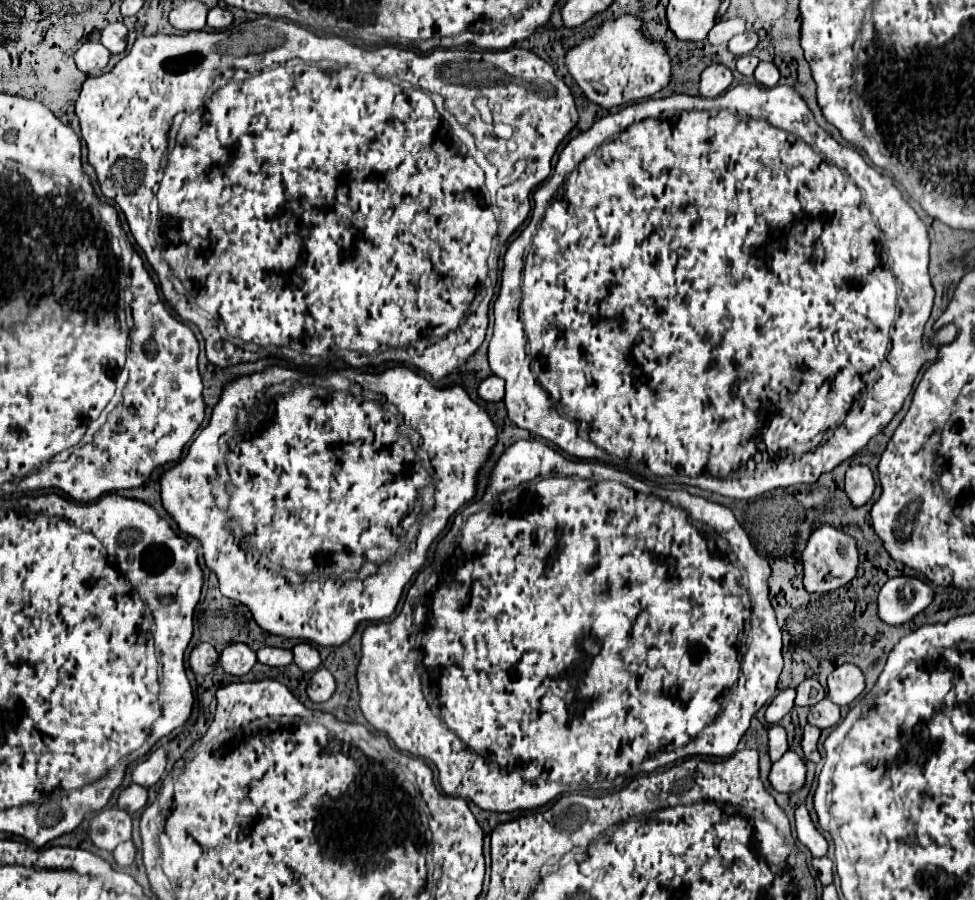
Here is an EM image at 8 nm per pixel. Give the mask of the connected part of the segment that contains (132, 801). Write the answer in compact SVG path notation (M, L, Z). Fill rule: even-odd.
M130 784L128 788L124 788L120 792L120 796L118 796L118 808L124 810L124 812L128 812L128 814L132 814L132 812L144 808L146 806L146 800L148 800L146 788L136 786L136 784Z

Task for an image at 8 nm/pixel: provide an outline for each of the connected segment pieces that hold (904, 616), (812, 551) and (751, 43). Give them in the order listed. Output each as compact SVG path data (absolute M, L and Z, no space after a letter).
M898 576L888 580L878 596L878 614L884 622L900 626L926 610L936 592L916 576Z
M820 524L808 538L806 548L802 552L802 566L804 566L804 588L810 594L826 594L846 586L858 570L858 546L852 536L842 532L832 524Z
M744 32L744 34L738 34L734 36L730 42L728 42L728 48L732 54L736 56L742 56L742 54L750 54L756 46L758 46L760 38L756 32Z

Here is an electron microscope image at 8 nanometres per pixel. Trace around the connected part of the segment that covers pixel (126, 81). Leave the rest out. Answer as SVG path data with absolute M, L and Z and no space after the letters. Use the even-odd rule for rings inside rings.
M262 16L262 18L258 18L258 20L256 20L256 22L250 22L250 24L248 24L248 26L246 26L246 28L244 28L244 30L234 30L234 28L226 28L226 30L216 30L216 32L204 32L204 30L200 30L200 32L186 32L186 34L152 34L152 36L138 36L138 40L136 40L136 42L134 42L134 46L132 46L132 48L130 48L130 52L128 52L128 54L126 54L126 56L124 56L124 58L122 58L122 60L120 60L120 62L118 62L118 64L116 64L116 66L114 66L114 68L112 68L112 70L110 70L110 72L104 72L104 74L98 74L98 76L92 76L92 78L88 78L88 80L86 80L86 82L84 82L84 86L82 86L82 92L80 92L80 98L78 98L78 102L76 102L76 116L78 116L78 120L80 120L80 128L82 128L82 138L84 138L84 142L86 142L86 146L88 146L88 160L90 160L90 164L92 164L92 166L94 166L94 170L96 170L96 174L98 174L98 182L100 182L100 188L102 188L102 194L104 194L104 196L106 196L106 198L110 198L110 200L114 200L114 202L116 202L116 204L118 204L118 206L120 206L120 208L122 208L122 212L124 212L124 214L126 214L126 220L128 220L128 226L130 226L130 232L132 232L132 236L133 236L133 237L134 237L134 238L136 238L136 242L138 242L138 246L140 246L140 248L142 248L142 250L144 250L144 252L146 252L146 254L148 254L148 252L150 252L150 236L148 236L148 230L150 230L150 202L152 202L152 198L154 198L154 192L156 192L156 186L144 186L144 180L146 180L146 172L148 172L148 170L150 170L150 168L152 168L152 170L154 170L154 168L158 168L158 172L160 172L160 162L162 162L162 158L164 158L164 154L166 154L166 150L168 150L168 138L170 138L170 134L168 134L168 132L170 132L170 126L172 126L172 118L174 118L174 116L176 116L176 114L178 114L178 112L190 112L190 110L192 110L192 114L186 114L186 118L184 118L184 120L182 120L182 126L180 126L180 130L178 130L178 136L176 136L176 144L174 144L174 148L172 148L172 150L170 150L170 154L168 154L168 160L166 160L166 170L164 170L164 178L162 178L162 182L160 182L160 190L158 190L158 194L156 194L156 196L158 196L158 202L160 202L160 226L162 226L162 228L160 228L160 234L162 234L162 238L164 238L164 244L166 244L166 246L164 246L164 260L166 260L166 262L168 262L168 264L170 264L170 268L172 268L172 270L174 270L174 274L176 274L176 276L178 276L178 278L180 278L180 282L182 282L182 284L184 284L184 288L186 288L186 290L188 290L188 292L186 292L186 290L176 290L176 286L174 286L174 284L172 284L172 282L170 282L170 280L164 280L164 278L160 278L160 286L162 286L162 292L164 292L164 296L166 296L166 300L168 300L168 302L170 302L170 306L172 306L172 308L174 308L174 310L176 310L176 314L178 314L178 316L180 316L180 318L182 318L182 320L184 320L184 322L192 322L192 324L196 324L196 326L198 326L198 328L200 328L200 332L202 332L202 336L204 336L204 340L206 340L206 356L208 356L208 360L210 360L210 362L212 362L212 364L216 364L216 366L222 366L222 368L226 368L226 366L234 366L234 364L240 364L240 362L250 362L250 360L256 360L256 354L258 354L258 350L252 350L252 348L228 348L228 342L246 342L246 344L250 344L250 346L268 346L268 344L276 344L276 346L290 346L290 348L294 348L294 350L300 350L300 352L304 352L304 354L310 354L310 356L322 356L322 354L324 354L324 352L328 352L328 350L332 350L332 348L334 348L334 346L338 346L338 348L346 348L346 350L352 350L352 352L358 352L358 354L368 354L368 356L374 356L374 358L376 358L376 364L382 364L382 362L390 362L390 360L392 360L392 362L404 362L404 364L408 364L408 354L412 354L412 350L416 350L416 368L420 368L420 370L422 370L422 372L426 372L426 374L430 374L430 376L432 376L432 380L436 380L436 382L438 382L438 380L440 380L440 378L444 378L444 376L446 376L446 374L450 374L450 372L454 372L454 370L456 370L456 368L460 368L460 366L462 366L462 364L464 364L464 362L466 362L466 360L468 360L468 358L470 358L470 356L472 356L472 354L474 354L474 352L476 352L476 348L478 348L478 346L480 346L480 344L482 344L482 340L484 340L484 336L486 336L486 326L488 326L488 304L490 304L490 296L488 296L488 294L486 294L486 292L484 292L484 290L486 290L486 288L484 288L484 282L486 282L486 278L488 278L488 264L486 264L486 260L488 260L488 256L490 256L490 250L492 250L492 240L494 240L494 236L496 236L496 232L498 232L498 234L500 234L500 242L506 242L506 240L508 240L508 238L510 238L510 236L512 236L512 234L514 234L514 230L516 230L516 228L518 228L518 226L520 226L520 224L522 224L522 222L524 222L524 220L526 220L526 216L528 216L528 212L530 212L530 192L532 192L532 190L530 190L530 188L536 188L536 186L538 186L538 184L540 184L540 182L542 182L542 180L546 180L546 178L548 178L548 174L550 174L550 160L552 160L552 156L554 156L554 152L556 152L556 148L558 148L558 144L560 144L560 142L562 142L562 140L564 140L564 138L566 138L566 134L568 134L568 132L570 132L570 130L572 130L572 128L574 128L574 126L576 126L576 122L578 122L578 112L576 112L576 106L574 106L574 98L572 98L572 94L570 94L570 88L568 88L568 86L566 86L566 84L564 84L564 82L562 82L562 80L560 80L560 78L558 78L558 76L556 76L556 72L554 72L554 68L552 68L552 66L550 66L550 64L548 64L548 62L544 62L544 60L542 60L542 58L538 58L538 56L536 56L536 54L534 54L534 52L530 52L530 50L522 50L522 48L510 48L510 50L486 50L486 52L474 52L474 50L446 50L446 48L438 48L438 50L434 50L434 52L416 52L416 50L404 50L404 48L403 48L403 47L401 47L401 46L399 46L399 45L391 45L391 44L384 44L384 45L383 45L383 46L380 46L380 47L377 47L377 44L376 44L376 46L368 46L368 45L366 45L366 44L364 44L364 43L363 43L363 42L362 42L362 41L361 41L361 40L357 40L357 44L356 44L356 43L355 43L355 42L356 42L356 40L352 40L352 38L343 38L343 37L339 37L339 36L325 36L325 37L329 37L329 38L324 38L324 36L325 36L325 35L324 35L324 34L321 34L321 33L320 33L320 35L316 35L316 34L315 34L315 33L314 33L314 32L313 32L313 31L312 31L312 30L310 30L310 29L308 29L308 28L306 28L306 27L304 27L304 26L302 26L302 25L300 25L300 24L292 24L292 22L282 22L282 20L272 20L272 18L268 18L268 16ZM401 80L406 80L406 82L410 82L410 84L412 84L412 86L414 86L414 88L420 88L420 90L415 90L415 89L413 89L413 88L411 88L411 87L409 87L409 86L407 86L407 87L405 87L405 88L404 88L404 87L402 87L402 85L401 85L401 83L400 83L400 81L401 81ZM474 96L486 96L486 98L487 98L487 100L488 100L488 106L489 106L489 107L490 107L490 109L491 109L491 110L493 110L493 109L494 109L494 107L495 107L495 104L498 104L498 105L500 105L500 106L502 106L502 111L503 111L503 112L502 112L502 120L504 120L504 112L510 112L510 96L516 96L516 98L518 98L518 104L520 104L520 106L522 106L522 110L524 110L524 116L526 116L526 118L530 118L530 126L532 126L532 128L534 128L534 132L536 132L536 136L534 136L534 142L532 142L532 156L530 156L530 158L528 158L528 166L526 166L526 162L516 162L516 170L514 170L514 172L512 172L512 174L510 174L510 176L506 176L506 177L517 177L517 179L516 179L516 180L518 180L518 176L520 176L520 174L522 174L522 170L524 170L524 168L526 168L526 178L528 178L528 176L530 176L530 186L526 186L526 182L524 182L524 186L518 186L518 188L514 188L514 190L502 190L502 192L500 192L500 196L498 196L498 204L510 204L510 206L498 206L498 208L500 208L500 222L498 222L498 224L496 224L496 218L494 218L494 216L490 216L490 210L488 210L488 208L486 208L486 206L484 206L484 200L482 200L482 190L484 190L484 176L486 176L486 188L488 188L488 192L492 192L492 194L496 194L496 180L498 180L498 178L496 178L496 170L494 170L494 166L492 166L492 162L491 162L491 164L490 164L490 162L488 162L488 160L486 160L486 156L484 156L484 154L482 154L482 152L480 152L480 150L478 150L478 147L488 147L488 146L485 146L485 145L486 145L486 140L487 140L487 138L486 138L486 137L485 137L485 136L486 136L486 135L485 135L485 133L486 133L486 134L487 134L487 131L493 131L493 128L494 128L494 127L493 127L493 124L488 124L488 123L486 123L486 122L484 122L484 121L483 121L483 120L482 120L482 118L481 118L481 115L480 115L480 113L479 113L479 111L478 111L478 110L476 110L476 108L474 108L474 104L472 104L472 100L474 100ZM444 106L446 106L446 108L448 108L448 110L450 110L450 112L454 112L454 116L472 116L472 120L471 120L471 130L470 130L470 127L469 127L469 129L467 129L467 128L466 128L466 127L463 127L463 126L460 126L460 124L458 124L458 122L456 122L456 118L454 118L454 116L452 116L452 114L450 114L450 112L448 112L448 110L446 110L446 108L444 108Z

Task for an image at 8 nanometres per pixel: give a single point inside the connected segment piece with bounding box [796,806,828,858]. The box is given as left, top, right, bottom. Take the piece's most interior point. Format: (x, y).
(808, 834)

